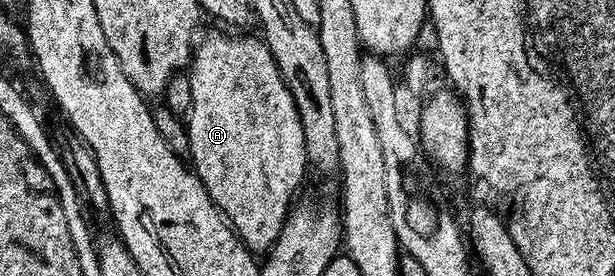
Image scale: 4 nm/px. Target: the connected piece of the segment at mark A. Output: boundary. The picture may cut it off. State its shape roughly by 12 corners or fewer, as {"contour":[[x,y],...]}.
{"contour":[[267,42],[189,62],[190,164],[263,255],[308,172]]}

